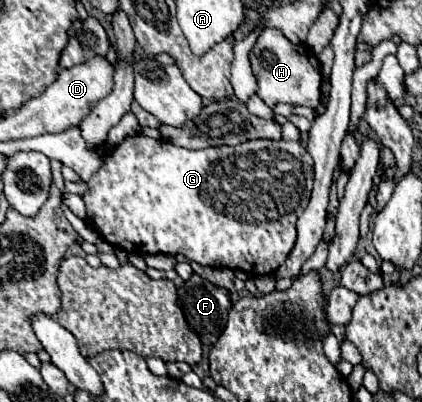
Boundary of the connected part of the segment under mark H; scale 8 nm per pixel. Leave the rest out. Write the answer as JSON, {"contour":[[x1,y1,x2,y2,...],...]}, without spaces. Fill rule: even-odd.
{"contour":[[265,28,253,50,249,52,251,68,257,78,257,96,267,104,275,106,279,102,299,104,307,108,317,108,321,104,321,70,315,54,305,44,291,44,279,30]]}

